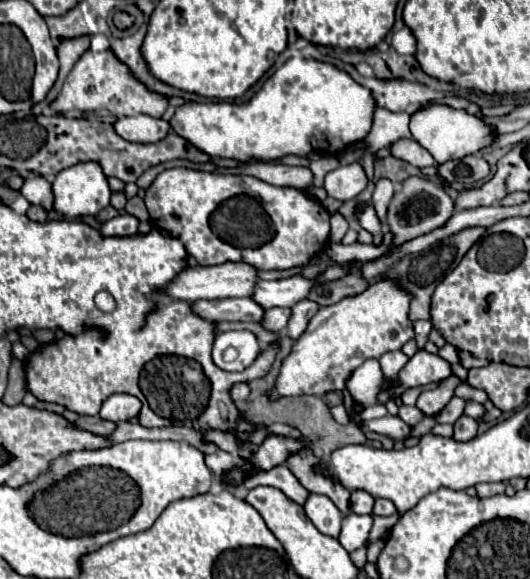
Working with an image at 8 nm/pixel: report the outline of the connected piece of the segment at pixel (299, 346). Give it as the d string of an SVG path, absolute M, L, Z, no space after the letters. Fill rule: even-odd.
M381 280L379 284L371 284L371 288L359 296L341 300L331 308L319 308L319 312L309 320L307 330L293 344L289 356L281 362L277 382L273 390L267 392L269 400L301 394L323 396L337 390L349 404L351 394L345 384L353 370L367 358L379 358L389 350L401 350L403 344L413 338L413 322L407 320L409 302L411 296L401 288Z

